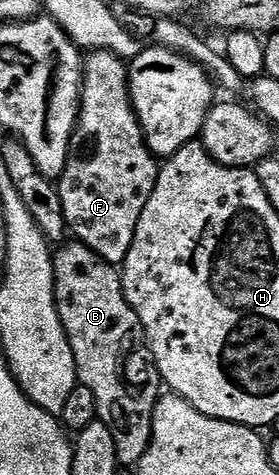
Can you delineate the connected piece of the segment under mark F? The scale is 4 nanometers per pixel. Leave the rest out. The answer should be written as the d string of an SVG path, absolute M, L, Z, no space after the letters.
M91 50L86 55L83 63L83 90L79 94L79 123L71 137L65 172L61 172L57 180L68 231L116 268L122 267L125 256L129 256L129 248L137 232L137 220L141 220L141 212L145 212L145 204L157 184L160 168L160 163L143 139L143 129L131 103L128 69L124 59L108 50Z

